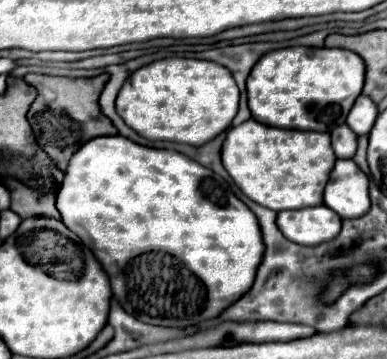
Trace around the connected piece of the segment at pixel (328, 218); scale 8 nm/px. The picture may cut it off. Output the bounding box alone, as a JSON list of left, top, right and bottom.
[276,206,342,246]

